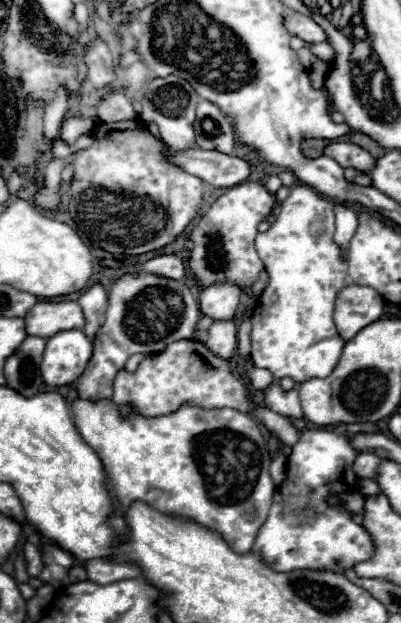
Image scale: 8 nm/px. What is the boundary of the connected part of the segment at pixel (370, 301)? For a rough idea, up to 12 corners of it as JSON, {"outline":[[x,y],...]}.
{"outline":[[368,286],[338,294],[334,322],[342,340],[384,316]]}

